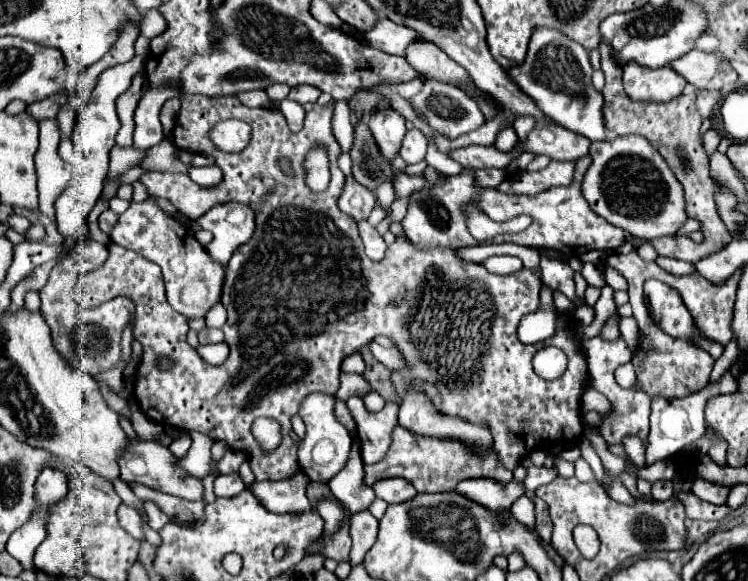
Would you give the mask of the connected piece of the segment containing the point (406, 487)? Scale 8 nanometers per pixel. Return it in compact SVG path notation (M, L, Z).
M384 479L384 481L378 481L378 485L374 485L374 491L386 503L404 503L404 501L416 497L416 493L418 493L412 487L412 483L406 481L406 479Z

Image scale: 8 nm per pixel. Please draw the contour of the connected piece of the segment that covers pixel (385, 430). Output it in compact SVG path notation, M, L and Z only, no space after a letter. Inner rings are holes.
M350 397L346 405L348 405L350 415L352 415L356 429L358 429L362 461L366 465L380 461L380 457L384 457L384 453L388 451L392 425L398 423L398 419L396 419L398 403L390 401L378 413L370 413L364 407L362 397Z

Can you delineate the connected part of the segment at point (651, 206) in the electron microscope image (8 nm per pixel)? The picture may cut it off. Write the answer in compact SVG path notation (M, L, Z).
M632 135L596 141L590 145L590 157L592 163L582 181L582 195L600 217L644 239L674 235L686 223L684 191L676 183L676 177L672 177L672 171L668 171L668 165L664 165L664 159L644 137Z

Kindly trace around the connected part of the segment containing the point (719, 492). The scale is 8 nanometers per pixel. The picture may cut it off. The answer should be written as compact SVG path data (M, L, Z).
M696 479L694 485L692 485L692 493L696 493L696 497L700 497L702 501L708 501L712 505L724 505L726 503L726 497L728 497L728 487L720 487L720 485L714 485L706 479Z

